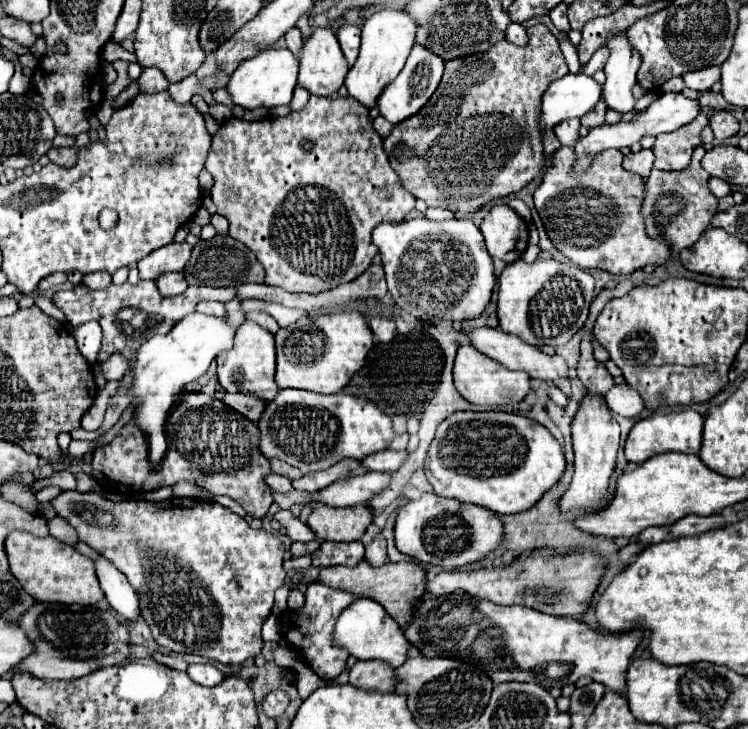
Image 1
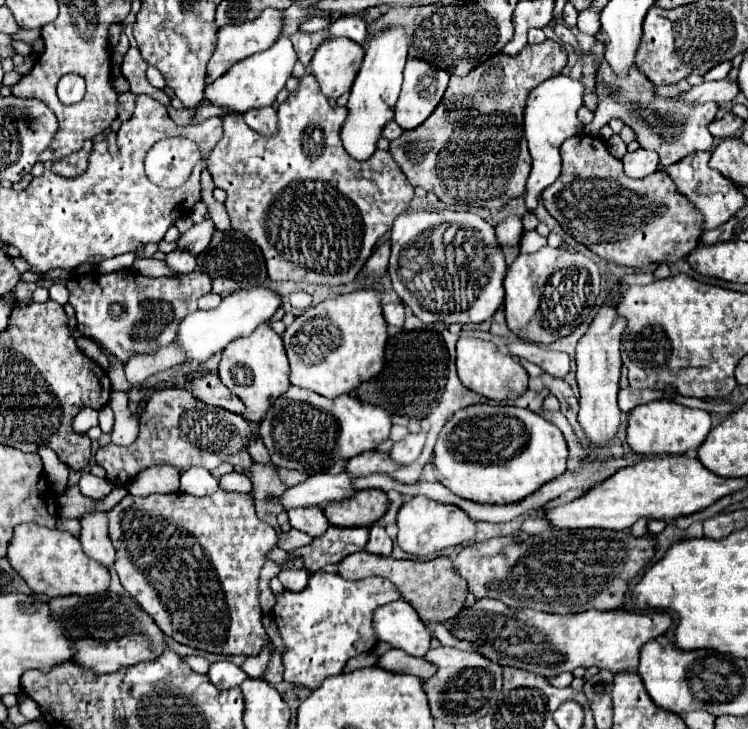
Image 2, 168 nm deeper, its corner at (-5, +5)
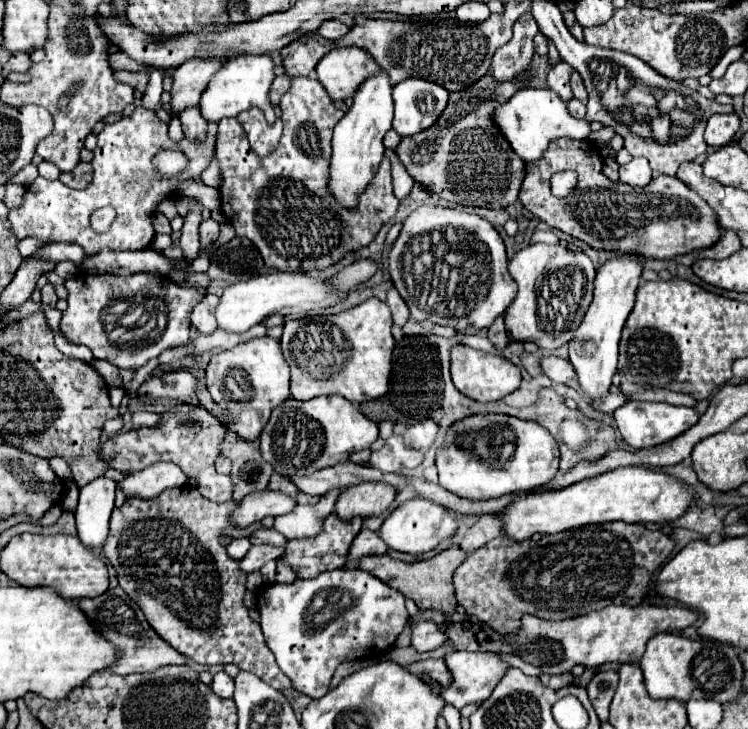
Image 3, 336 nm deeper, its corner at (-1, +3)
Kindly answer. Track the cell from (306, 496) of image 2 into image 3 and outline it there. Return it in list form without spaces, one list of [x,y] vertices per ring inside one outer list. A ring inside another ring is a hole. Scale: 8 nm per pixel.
[[[252,492],[252,496],[246,496],[246,500],[238,502],[238,508],[234,512],[234,524],[238,528],[246,528],[256,520],[262,520],[264,516],[282,516],[296,508],[298,498],[288,496],[284,492]]]

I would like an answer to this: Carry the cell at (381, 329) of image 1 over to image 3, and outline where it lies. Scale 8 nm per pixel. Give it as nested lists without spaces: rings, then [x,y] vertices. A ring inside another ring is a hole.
[[[390,288],[388,290],[386,304],[388,304],[390,312],[392,312],[392,322],[396,326],[404,326],[406,320],[408,320],[408,316],[410,316],[410,312],[408,312],[408,306],[404,304],[404,300],[398,296],[398,290],[396,288]]]

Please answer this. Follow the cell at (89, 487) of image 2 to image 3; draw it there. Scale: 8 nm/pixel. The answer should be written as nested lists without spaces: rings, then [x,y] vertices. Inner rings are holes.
[[[104,476],[80,488],[80,500],[74,512],[76,528],[80,542],[92,552],[100,552],[108,538],[108,522],[114,510],[114,490],[116,482]]]

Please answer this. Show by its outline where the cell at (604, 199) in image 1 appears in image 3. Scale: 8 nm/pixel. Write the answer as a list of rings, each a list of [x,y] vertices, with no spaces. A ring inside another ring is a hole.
[[[592,140],[550,142],[542,164],[528,164],[526,178],[520,190],[524,208],[552,228],[570,234],[596,250],[610,250],[634,254],[642,258],[666,260],[692,252],[694,248],[708,248],[718,240],[722,230],[714,220],[712,208],[674,176],[654,176],[648,186],[630,186],[612,182],[604,172],[604,158],[598,144]],[[574,170],[578,184],[566,198],[556,198],[550,190],[550,176],[554,172]]]

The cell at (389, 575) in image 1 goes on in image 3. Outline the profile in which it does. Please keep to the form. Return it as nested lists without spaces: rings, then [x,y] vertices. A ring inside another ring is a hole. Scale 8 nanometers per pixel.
[[[450,546],[444,552],[436,554],[430,560],[422,560],[422,562],[400,562],[390,558],[388,554],[382,556],[364,556],[358,562],[358,568],[380,578],[382,582],[386,582],[390,588],[396,588],[398,592],[402,592],[406,598],[414,600],[418,604],[420,610],[438,610],[444,614],[454,614],[456,612],[456,598],[454,598],[454,586],[452,586],[452,574],[458,568],[458,564],[462,564],[462,560],[466,558],[466,554],[458,548],[458,546]]]

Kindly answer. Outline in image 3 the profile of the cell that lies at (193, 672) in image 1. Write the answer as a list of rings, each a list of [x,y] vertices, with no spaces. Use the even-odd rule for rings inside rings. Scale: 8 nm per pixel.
[[[218,672],[218,674],[214,674],[212,690],[214,690],[220,698],[232,698],[232,694],[234,694],[234,680],[232,680],[226,672]]]

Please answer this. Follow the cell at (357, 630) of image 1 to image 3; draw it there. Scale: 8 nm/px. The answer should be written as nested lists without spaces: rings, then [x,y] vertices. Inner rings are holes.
[[[410,620],[410,630],[412,630],[412,648],[418,652],[428,652],[436,650],[446,642],[446,636],[438,630],[434,622],[424,622],[424,620]]]

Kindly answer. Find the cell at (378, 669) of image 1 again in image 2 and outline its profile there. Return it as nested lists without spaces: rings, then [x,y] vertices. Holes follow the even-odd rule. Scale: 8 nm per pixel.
[[[388,650],[386,654],[380,656],[378,666],[384,670],[390,670],[390,672],[396,672],[396,674],[412,674],[422,680],[436,674],[436,666],[432,662],[410,656],[404,650]]]

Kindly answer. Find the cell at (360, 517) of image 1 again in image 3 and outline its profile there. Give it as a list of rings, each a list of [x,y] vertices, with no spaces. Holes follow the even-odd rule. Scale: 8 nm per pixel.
[[[366,482],[354,488],[344,488],[336,500],[334,514],[340,520],[380,516],[396,498],[396,490],[384,482]]]

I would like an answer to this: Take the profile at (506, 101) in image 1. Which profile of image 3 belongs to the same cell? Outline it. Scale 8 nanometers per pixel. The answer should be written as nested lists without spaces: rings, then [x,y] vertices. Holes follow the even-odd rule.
[[[524,70],[514,80],[498,82],[488,72],[470,88],[452,92],[440,118],[424,132],[402,138],[394,150],[406,172],[420,186],[440,194],[452,206],[484,206],[496,210],[514,204],[526,176],[526,162],[512,150],[492,114],[524,88],[530,74],[530,70]]]

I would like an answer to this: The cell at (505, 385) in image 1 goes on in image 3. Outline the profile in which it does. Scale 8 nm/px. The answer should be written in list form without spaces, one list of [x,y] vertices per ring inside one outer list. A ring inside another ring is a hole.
[[[456,344],[452,348],[452,380],[454,380],[454,386],[464,396],[470,396],[472,400],[478,400],[478,402],[494,402],[512,394],[520,386],[522,376],[520,376],[520,368],[506,358],[484,354],[466,344]]]

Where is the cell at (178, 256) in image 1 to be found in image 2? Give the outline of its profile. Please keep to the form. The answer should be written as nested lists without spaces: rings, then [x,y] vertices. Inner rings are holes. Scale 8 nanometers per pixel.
[[[204,220],[196,226],[192,226],[186,234],[182,234],[180,242],[178,242],[178,248],[186,248],[194,254],[200,254],[208,244],[210,244],[210,238],[214,236],[216,228],[214,228],[214,222],[212,220]]]

